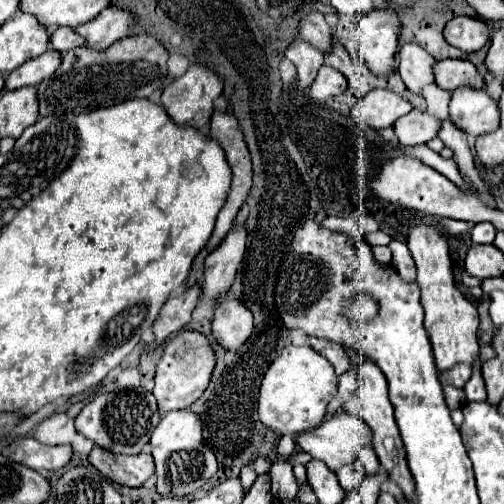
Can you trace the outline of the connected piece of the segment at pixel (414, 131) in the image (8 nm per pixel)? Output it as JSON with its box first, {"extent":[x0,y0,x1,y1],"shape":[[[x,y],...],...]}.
{"extent":[394,107,442,147],"shape":[[[418,107],[410,111],[408,115],[404,115],[402,119],[398,119],[394,125],[394,131],[400,145],[414,147],[414,145],[424,145],[430,139],[434,139],[440,127],[442,127],[442,121],[436,115]]]}

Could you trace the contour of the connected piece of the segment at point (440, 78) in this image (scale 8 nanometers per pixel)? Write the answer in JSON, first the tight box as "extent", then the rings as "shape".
{"extent":[434,59,484,91],"shape":[[[464,59],[438,61],[434,65],[434,77],[436,77],[436,85],[440,89],[448,89],[448,91],[454,91],[462,85],[468,85],[472,89],[484,87],[484,77],[476,69],[476,65],[472,65],[470,61],[464,61]]]}

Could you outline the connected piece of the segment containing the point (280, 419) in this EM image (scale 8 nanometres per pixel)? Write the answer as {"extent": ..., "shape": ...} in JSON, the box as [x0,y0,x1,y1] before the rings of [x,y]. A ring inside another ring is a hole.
{"extent":[258,345,336,435],"shape":[[[288,345],[268,367],[258,399],[260,421],[276,431],[278,435],[298,435],[302,431],[314,429],[322,423],[326,415],[326,405],[336,395],[336,373],[328,359],[316,353],[312,347]]]}

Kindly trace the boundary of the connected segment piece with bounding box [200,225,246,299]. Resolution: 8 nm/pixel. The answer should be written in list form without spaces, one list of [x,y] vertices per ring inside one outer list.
[[[238,225],[230,229],[230,233],[222,239],[222,243],[206,257],[204,283],[200,283],[202,297],[216,299],[218,295],[230,289],[244,251],[246,251],[246,225]]]

